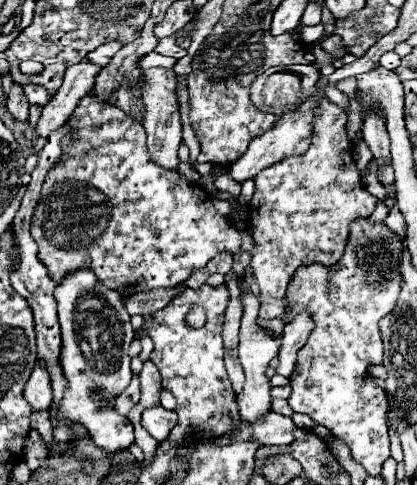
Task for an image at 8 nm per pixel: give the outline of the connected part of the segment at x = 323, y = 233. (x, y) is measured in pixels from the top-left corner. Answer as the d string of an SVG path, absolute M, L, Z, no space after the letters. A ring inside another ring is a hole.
M320 98L318 100L318 106L314 110L314 122L312 122L312 144L308 148L308 152L304 156L292 156L292 158L286 158L278 164L272 164L272 168L264 168L256 178L254 178L254 184L256 184L256 192L254 192L254 198L250 202L250 232L252 232L252 238L254 238L254 248L252 248L252 274L256 276L256 282L260 286L260 298L262 298L262 306L260 306L260 320L272 320L272 318L282 318L284 312L286 312L286 288L290 284L290 278L294 276L294 272L300 268L300 266L306 266L306 264L312 264L312 260L328 260L328 266L334 266L344 254L344 246L346 246L346 238L350 236L350 224L356 220L356 218L368 218L374 208L376 208L376 198L366 190L364 182L362 182L362 176L354 164L354 158L352 158L352 142L348 140L346 136L346 112L332 104L330 100L326 98Z

